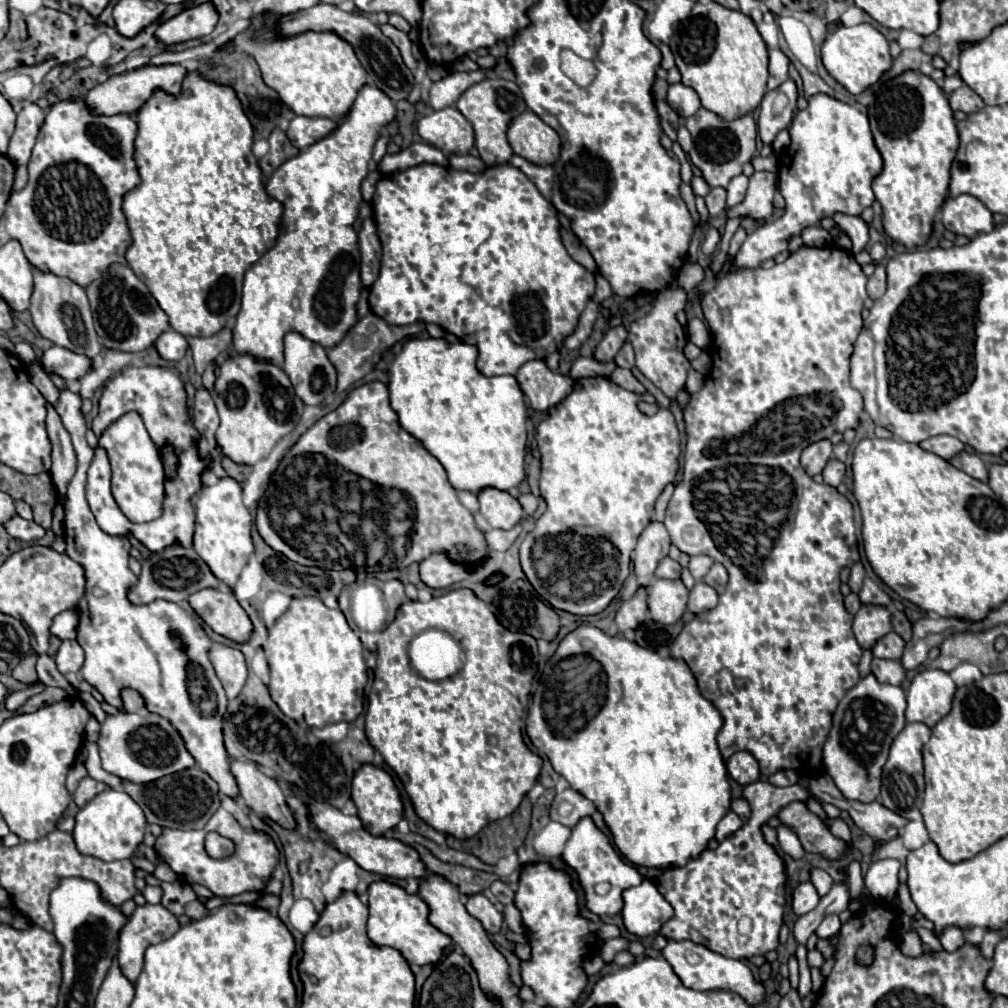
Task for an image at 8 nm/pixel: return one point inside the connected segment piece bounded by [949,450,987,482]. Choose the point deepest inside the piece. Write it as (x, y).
(970, 463)

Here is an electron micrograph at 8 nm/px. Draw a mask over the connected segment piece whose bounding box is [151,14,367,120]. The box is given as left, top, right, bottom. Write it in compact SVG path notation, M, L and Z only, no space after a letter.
M263 14L249 28L245 28L233 40L221 46L205 44L205 46L189 48L185 52L157 54L151 60L151 64L183 64L189 70L195 70L197 68L195 64L199 60L217 58L217 52L223 52L223 48L237 46L255 58L255 62L261 68L263 82L269 88L273 88L295 114L309 116L309 118L323 116L331 120L343 120L349 114L355 96L367 84L367 72L357 60L353 48L331 32L305 32L301 36L281 40L275 36L275 26L277 26L277 18Z

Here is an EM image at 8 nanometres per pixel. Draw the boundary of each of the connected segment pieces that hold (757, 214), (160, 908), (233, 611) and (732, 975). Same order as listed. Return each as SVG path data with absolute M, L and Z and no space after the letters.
M755 172L749 178L749 188L743 204L739 208L729 210L731 216L747 216L747 218L769 218L773 212L773 194L777 190L777 174L773 172Z
M163 904L137 906L133 916L127 920L127 924L119 932L119 954L117 954L117 958L119 958L119 968L121 968L123 976L133 984L137 980L139 972L143 970L143 952L147 950L147 946L159 944L159 942L171 938L177 930L179 930L179 920Z
M205 588L191 594L189 604L213 632L237 644L243 644L251 638L253 624L231 592L219 588Z
M669 940L667 946L661 950L663 958L673 966L675 974L681 978L681 982L691 990L727 990L739 994L749 1006L757 1006L765 1002L765 988L761 982L755 980L749 966L741 960L725 958L717 952L711 952L709 948L693 942L675 942Z

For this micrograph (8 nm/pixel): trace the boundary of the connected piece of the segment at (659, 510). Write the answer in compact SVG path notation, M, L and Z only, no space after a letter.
M668 484L655 503L655 519L659 522L664 522L666 509L668 507L669 499L673 494L675 485Z

